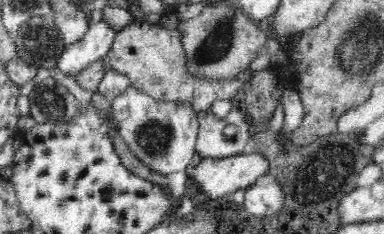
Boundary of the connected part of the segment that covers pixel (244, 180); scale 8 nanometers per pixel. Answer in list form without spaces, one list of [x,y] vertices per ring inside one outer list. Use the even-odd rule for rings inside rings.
[[[257,150],[238,153],[219,159],[202,158],[189,177],[198,185],[199,191],[209,199],[232,195],[237,189],[245,191],[259,177],[268,175],[269,160]]]

